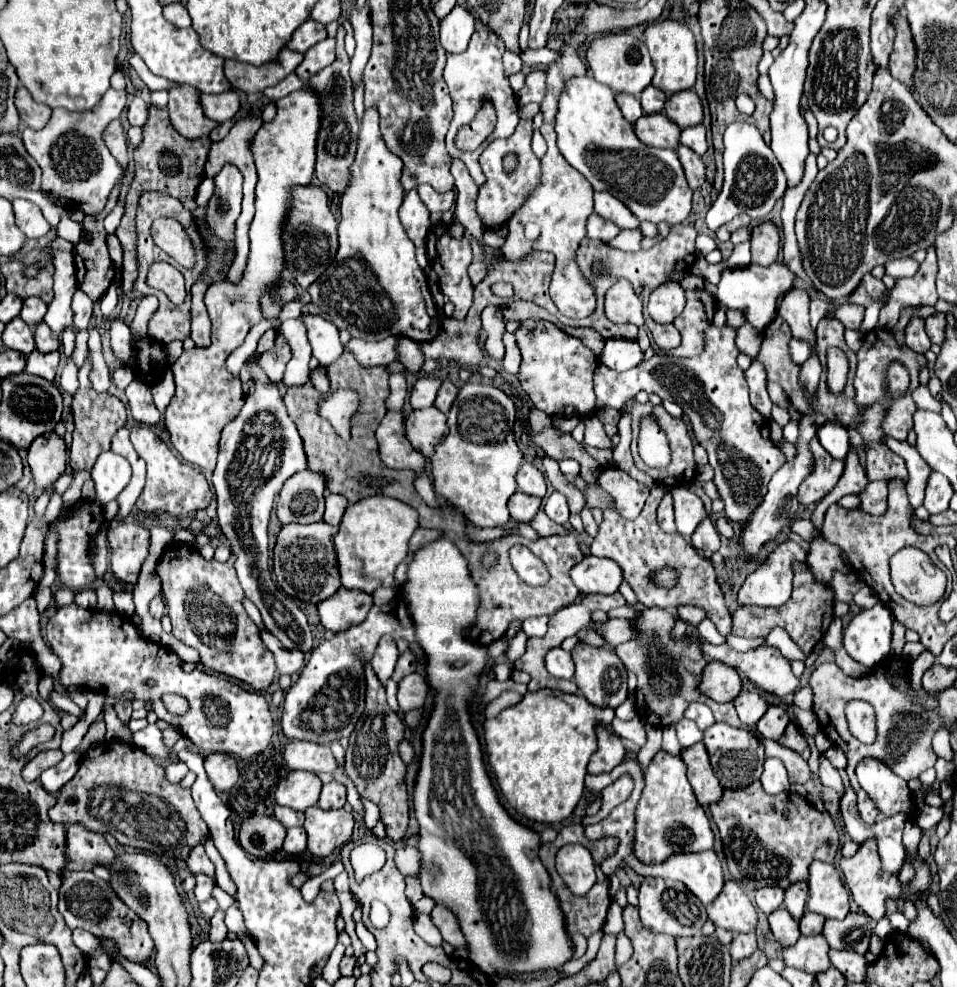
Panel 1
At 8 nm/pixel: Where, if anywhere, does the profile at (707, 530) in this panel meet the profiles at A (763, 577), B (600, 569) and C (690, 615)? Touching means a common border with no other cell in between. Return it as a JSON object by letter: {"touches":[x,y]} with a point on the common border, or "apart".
{"A":"apart","B":"apart","C":"apart"}

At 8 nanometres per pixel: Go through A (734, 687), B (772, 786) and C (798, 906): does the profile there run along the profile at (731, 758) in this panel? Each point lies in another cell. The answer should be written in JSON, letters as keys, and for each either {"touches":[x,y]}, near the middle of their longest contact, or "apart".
{"A":"apart","B":{"touches":[762,768]},"C":"apart"}

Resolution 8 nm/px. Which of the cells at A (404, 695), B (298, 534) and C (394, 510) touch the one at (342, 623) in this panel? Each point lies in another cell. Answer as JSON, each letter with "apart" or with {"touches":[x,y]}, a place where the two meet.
{"A":"apart","B":{"touches":[330,596]},"C":{"touches":[355,589]}}

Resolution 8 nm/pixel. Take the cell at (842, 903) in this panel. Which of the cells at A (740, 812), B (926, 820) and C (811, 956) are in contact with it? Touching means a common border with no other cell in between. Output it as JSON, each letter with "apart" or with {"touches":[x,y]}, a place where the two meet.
{"A":{"touches":[811,863]},"B":"apart","C":"apart"}

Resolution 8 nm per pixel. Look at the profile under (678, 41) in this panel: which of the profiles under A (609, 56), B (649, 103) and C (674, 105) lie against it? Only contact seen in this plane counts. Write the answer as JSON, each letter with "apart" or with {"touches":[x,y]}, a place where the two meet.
{"A":{"touches":[650,59]},"B":{"touches":[660,89]},"C":{"touches":[679,91]}}

